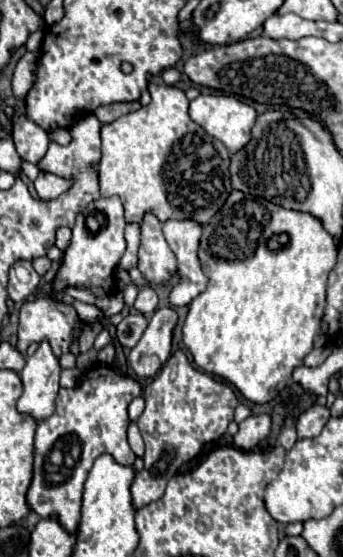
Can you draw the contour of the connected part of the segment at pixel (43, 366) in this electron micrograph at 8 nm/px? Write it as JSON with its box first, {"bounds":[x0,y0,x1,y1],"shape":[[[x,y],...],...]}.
{"bounds":[18,340,60,420],"shape":[[[42,340],[20,378],[24,382],[24,392],[18,400],[18,410],[34,416],[36,420],[44,420],[54,412],[54,398],[60,388],[60,358],[52,352],[48,340]]]}

